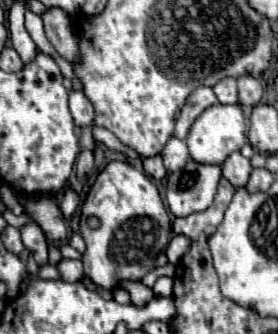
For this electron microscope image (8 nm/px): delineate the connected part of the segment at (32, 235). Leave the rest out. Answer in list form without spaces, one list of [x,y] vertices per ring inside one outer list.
[[[27,225],[21,229],[21,237],[23,237],[23,243],[29,251],[33,251],[35,255],[35,261],[39,265],[45,265],[47,263],[47,243],[45,243],[45,235],[41,231],[39,225]]]

